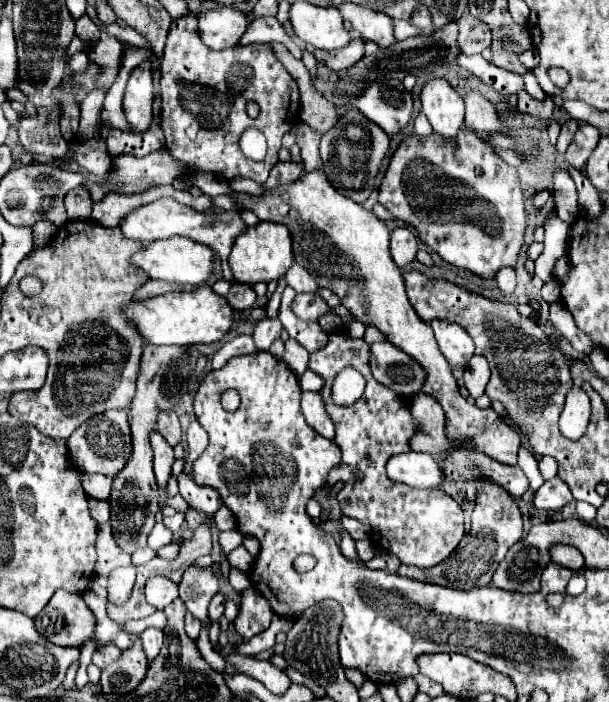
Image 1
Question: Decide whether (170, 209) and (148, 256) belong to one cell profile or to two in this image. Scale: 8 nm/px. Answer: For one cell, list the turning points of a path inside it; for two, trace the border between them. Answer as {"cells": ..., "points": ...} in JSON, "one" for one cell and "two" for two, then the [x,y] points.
{"cells":"two","points":[[144,244],[149,244],[154,240],[181,236],[204,243],[214,252]]}

